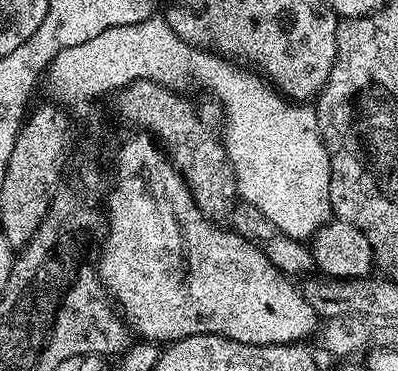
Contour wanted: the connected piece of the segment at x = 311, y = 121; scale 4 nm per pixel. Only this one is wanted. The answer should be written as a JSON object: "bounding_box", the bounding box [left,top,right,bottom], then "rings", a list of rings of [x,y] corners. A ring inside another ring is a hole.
{"bounding_box":[55,16,332,239],"rings":[[[152,16],[137,24],[109,28],[98,36],[93,36],[93,40],[85,40],[85,44],[73,44],[73,48],[65,48],[63,51],[67,58],[55,59],[65,66],[63,74],[67,74],[67,82],[73,82],[79,70],[89,66],[91,74],[99,74],[99,96],[141,80],[156,82],[180,92],[186,91],[186,86],[191,81],[199,86],[208,86],[223,105],[223,118],[227,123],[221,126],[221,137],[233,164],[238,197],[253,208],[265,212],[266,218],[273,220],[282,234],[290,238],[310,239],[332,217],[329,156],[319,135],[317,116],[310,105],[296,104],[284,98],[270,81],[264,80],[258,73],[242,65],[232,64],[210,49],[190,46],[181,40],[181,36],[177,36],[177,32],[173,32],[173,28],[169,28],[167,19],[163,16]]]}

